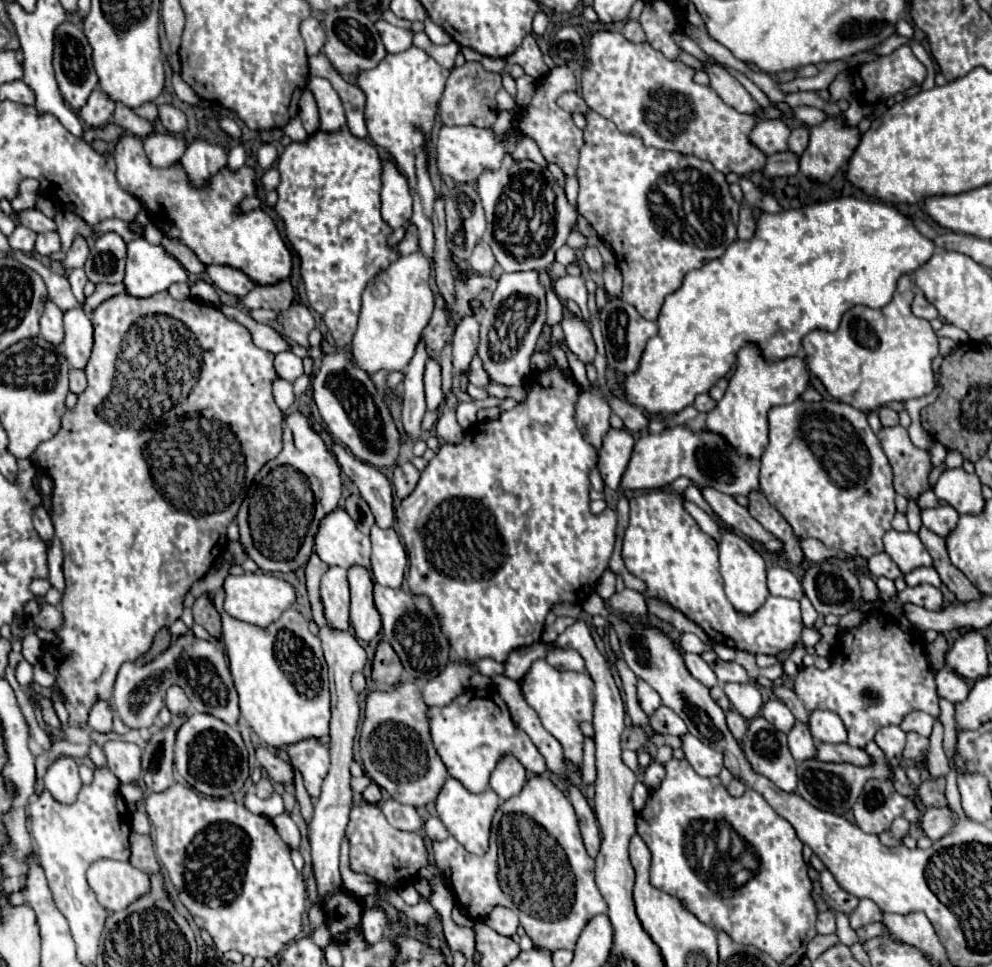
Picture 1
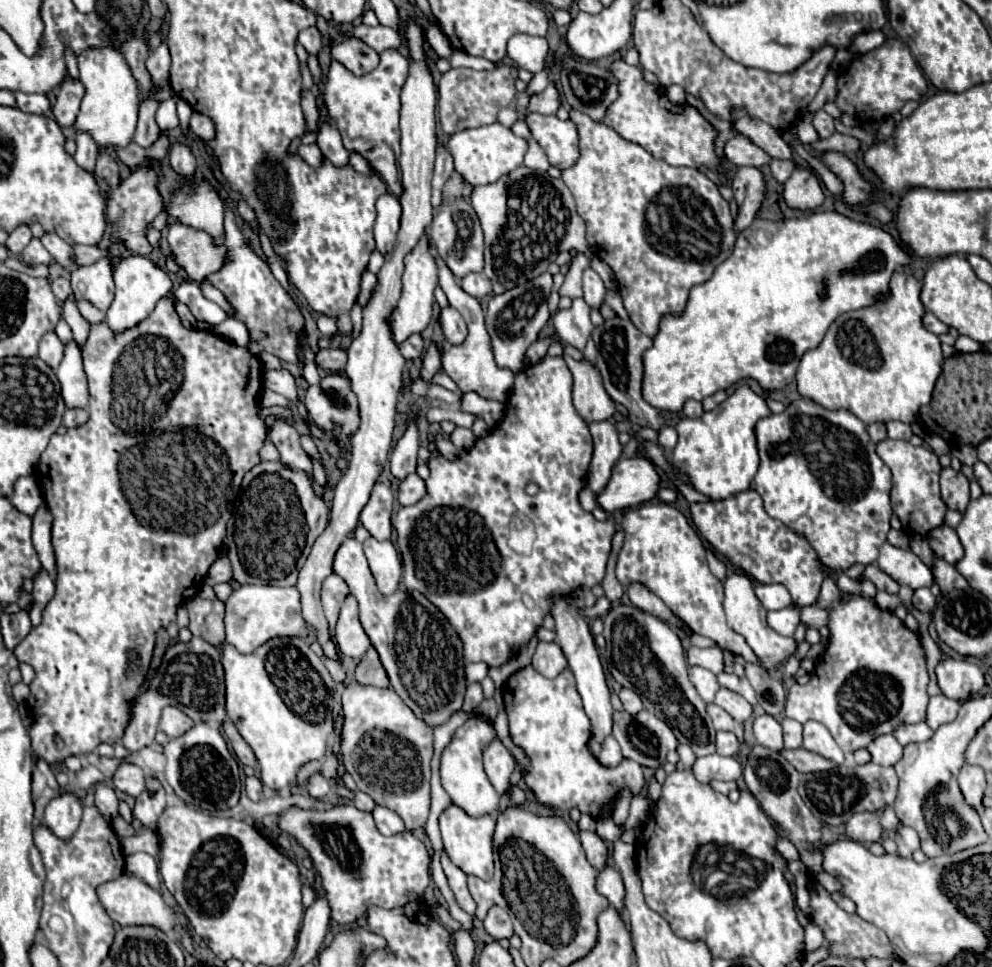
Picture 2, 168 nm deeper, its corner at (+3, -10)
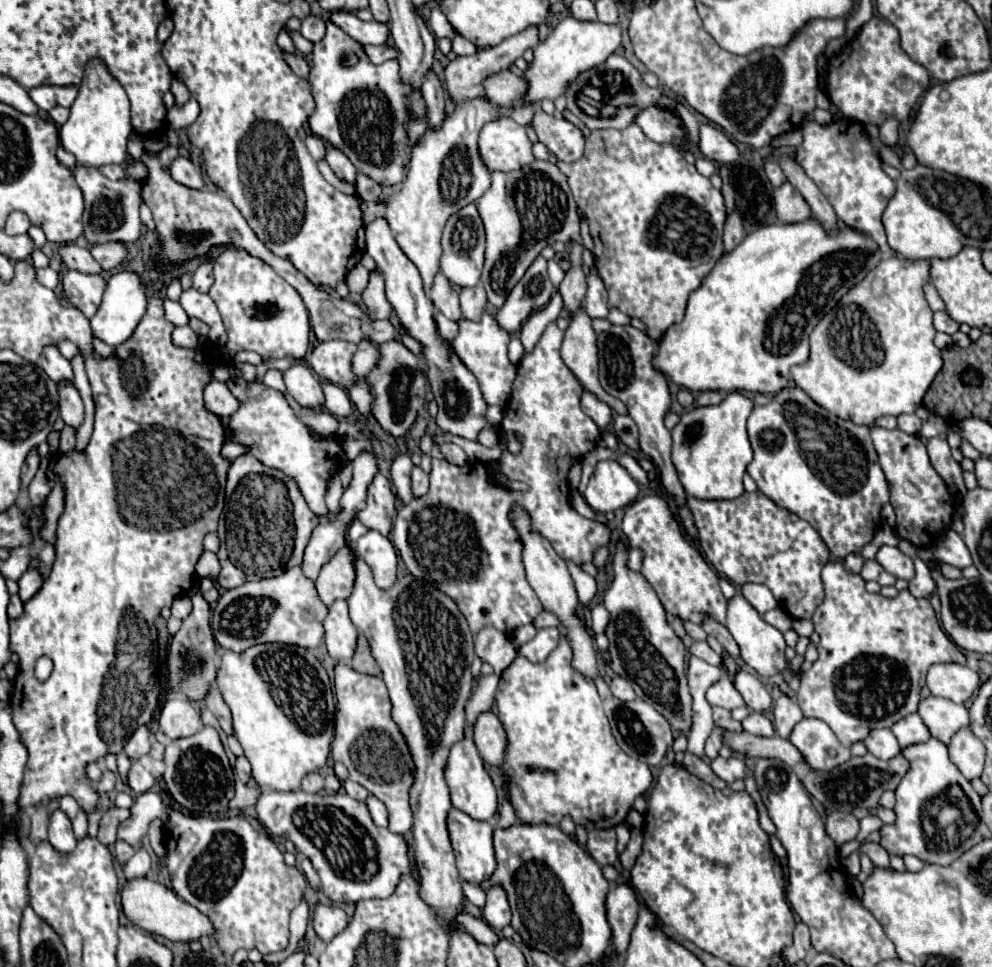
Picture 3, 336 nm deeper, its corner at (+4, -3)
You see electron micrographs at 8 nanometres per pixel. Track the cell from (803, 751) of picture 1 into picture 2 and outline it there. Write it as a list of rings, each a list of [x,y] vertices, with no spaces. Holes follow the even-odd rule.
[[[783,718],[781,726],[783,726],[785,748],[787,750],[801,748],[801,744],[803,744],[803,724],[799,724],[797,720],[791,720],[791,718]]]

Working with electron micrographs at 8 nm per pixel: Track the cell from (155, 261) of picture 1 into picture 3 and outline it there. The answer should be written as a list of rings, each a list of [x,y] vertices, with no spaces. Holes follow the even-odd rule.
[[[120,271],[110,277],[108,287],[104,291],[104,299],[98,307],[98,313],[90,319],[92,335],[110,347],[118,347],[134,333],[136,325],[144,317],[144,311],[146,311],[146,293],[140,283],[140,277],[132,271]]]

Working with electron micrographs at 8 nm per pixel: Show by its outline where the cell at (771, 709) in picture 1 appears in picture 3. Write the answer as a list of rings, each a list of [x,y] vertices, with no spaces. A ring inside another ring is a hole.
[[[750,713],[742,721],[742,729],[748,731],[748,733],[752,733],[752,735],[760,735],[760,737],[772,737],[774,735],[772,721],[768,717],[764,717],[762,713]]]

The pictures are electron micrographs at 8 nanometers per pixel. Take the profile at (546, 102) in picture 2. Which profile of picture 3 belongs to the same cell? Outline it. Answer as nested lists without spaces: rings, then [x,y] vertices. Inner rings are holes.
[[[498,71],[484,79],[484,93],[496,105],[508,109],[516,99],[520,99],[520,91],[524,91],[524,79],[512,71]]]

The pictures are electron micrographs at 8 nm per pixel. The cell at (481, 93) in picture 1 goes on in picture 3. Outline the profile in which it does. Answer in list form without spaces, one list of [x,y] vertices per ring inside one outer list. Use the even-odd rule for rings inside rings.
[[[532,25],[508,39],[504,39],[500,45],[496,47],[486,47],[486,49],[478,49],[476,55],[472,57],[456,57],[454,61],[450,61],[450,65],[446,67],[446,83],[448,83],[448,91],[450,91],[450,97],[454,99],[454,103],[462,103],[464,99],[472,99],[476,95],[480,97],[486,97],[484,91],[480,91],[480,83],[484,81],[484,75],[492,75],[492,71],[504,71],[508,69],[514,59],[522,57],[522,53],[526,49],[532,49],[536,47],[536,43],[540,43],[540,37],[538,37],[538,27]]]

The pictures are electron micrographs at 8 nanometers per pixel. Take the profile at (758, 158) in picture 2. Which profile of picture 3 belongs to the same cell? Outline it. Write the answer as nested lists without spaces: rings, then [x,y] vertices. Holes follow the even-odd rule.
[[[700,125],[700,137],[698,137],[698,151],[718,163],[734,163],[738,159],[736,145],[716,127],[712,125]]]

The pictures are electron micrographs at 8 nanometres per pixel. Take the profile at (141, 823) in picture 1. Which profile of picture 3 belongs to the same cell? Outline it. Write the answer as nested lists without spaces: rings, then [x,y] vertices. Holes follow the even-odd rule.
[[[116,841],[116,845],[114,845],[114,857],[116,857],[116,861],[124,867],[126,865],[126,861],[130,859],[134,855],[134,847],[128,847],[128,843],[124,843],[124,841]]]

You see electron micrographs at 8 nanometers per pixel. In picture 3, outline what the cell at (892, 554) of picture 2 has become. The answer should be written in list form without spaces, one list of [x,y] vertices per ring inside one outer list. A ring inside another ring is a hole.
[[[882,545],[876,553],[876,561],[894,577],[910,581],[914,577],[914,563],[908,555],[904,555],[898,547]]]

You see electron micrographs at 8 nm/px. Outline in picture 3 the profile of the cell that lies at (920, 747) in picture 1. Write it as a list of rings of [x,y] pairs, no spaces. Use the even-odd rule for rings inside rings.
[[[936,739],[906,747],[902,753],[910,761],[910,771],[896,787],[896,807],[894,807],[896,821],[892,825],[882,825],[880,845],[888,851],[888,855],[900,855],[900,857],[916,855],[924,863],[938,863],[938,851],[928,851],[926,837],[922,831],[921,813],[924,804],[950,785],[960,785],[962,789],[972,789],[972,787],[970,781],[964,779],[960,771],[956,771],[956,765],[948,759],[948,747],[944,743],[936,743]]]

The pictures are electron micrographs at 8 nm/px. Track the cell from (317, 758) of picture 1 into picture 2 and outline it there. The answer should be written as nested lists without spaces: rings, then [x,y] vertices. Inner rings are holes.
[[[313,774],[311,778],[309,778],[309,782],[307,782],[307,792],[309,792],[309,796],[313,796],[313,798],[323,798],[327,792],[331,790],[331,784],[323,778],[323,774]]]

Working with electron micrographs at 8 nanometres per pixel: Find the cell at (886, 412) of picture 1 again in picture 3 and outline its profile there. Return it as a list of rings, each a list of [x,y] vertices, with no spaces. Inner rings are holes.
[[[900,415],[898,417],[898,429],[902,429],[904,433],[918,435],[920,427],[922,427],[922,419],[918,419],[916,415]]]

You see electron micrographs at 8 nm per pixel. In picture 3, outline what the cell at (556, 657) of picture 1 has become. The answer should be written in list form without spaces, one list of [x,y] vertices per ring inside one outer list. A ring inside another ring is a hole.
[[[556,627],[538,629],[534,639],[530,639],[526,645],[522,645],[518,649],[518,653],[524,655],[526,659],[530,659],[532,663],[542,663],[556,649],[558,639],[560,639],[560,633]]]

